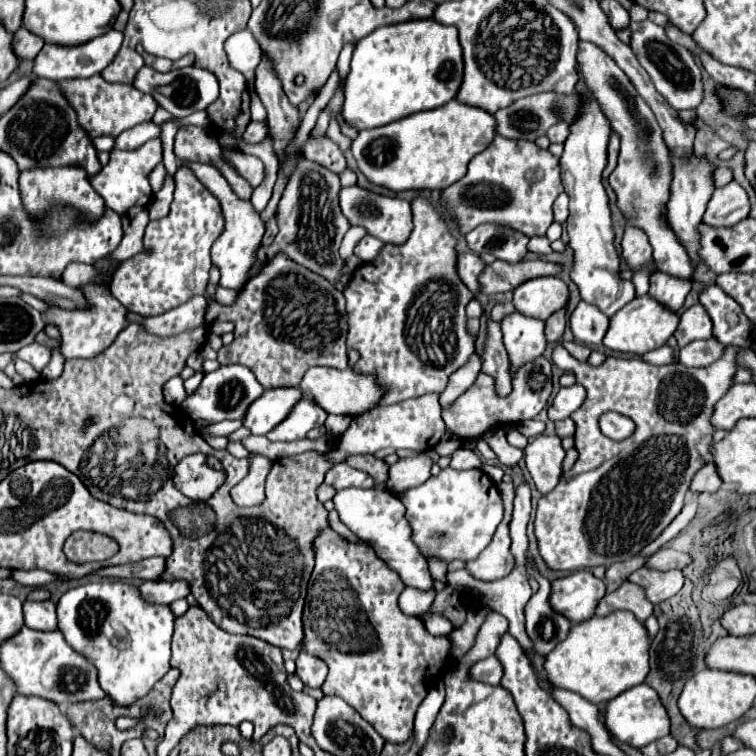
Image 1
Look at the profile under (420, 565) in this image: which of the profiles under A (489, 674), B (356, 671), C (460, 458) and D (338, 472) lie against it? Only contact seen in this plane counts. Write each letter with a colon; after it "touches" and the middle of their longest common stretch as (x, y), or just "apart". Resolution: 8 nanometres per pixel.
A: apart
B: touches (386, 564)
C: apart
D: touches (357, 487)

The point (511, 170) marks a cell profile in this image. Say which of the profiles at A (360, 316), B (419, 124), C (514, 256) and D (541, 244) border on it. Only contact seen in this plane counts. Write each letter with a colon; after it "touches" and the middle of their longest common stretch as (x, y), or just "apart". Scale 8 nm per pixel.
A: touches (447, 221)
B: touches (468, 163)
C: touches (498, 224)
D: touches (537, 235)

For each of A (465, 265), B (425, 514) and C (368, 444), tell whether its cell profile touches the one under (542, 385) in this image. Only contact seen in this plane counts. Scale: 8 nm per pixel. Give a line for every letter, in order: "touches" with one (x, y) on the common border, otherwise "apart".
A: apart
B: apart
C: touches (443, 419)

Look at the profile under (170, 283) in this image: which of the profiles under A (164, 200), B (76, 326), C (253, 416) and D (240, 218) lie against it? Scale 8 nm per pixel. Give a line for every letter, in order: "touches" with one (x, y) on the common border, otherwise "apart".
A: touches (169, 204)
B: touches (116, 298)
C: apart
D: touches (219, 203)

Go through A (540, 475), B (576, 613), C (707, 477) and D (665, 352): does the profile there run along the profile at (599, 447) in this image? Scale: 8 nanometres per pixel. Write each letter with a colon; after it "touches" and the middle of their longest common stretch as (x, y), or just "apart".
A: touches (555, 486)
B: touches (581, 568)
C: touches (695, 474)
D: touches (654, 363)

